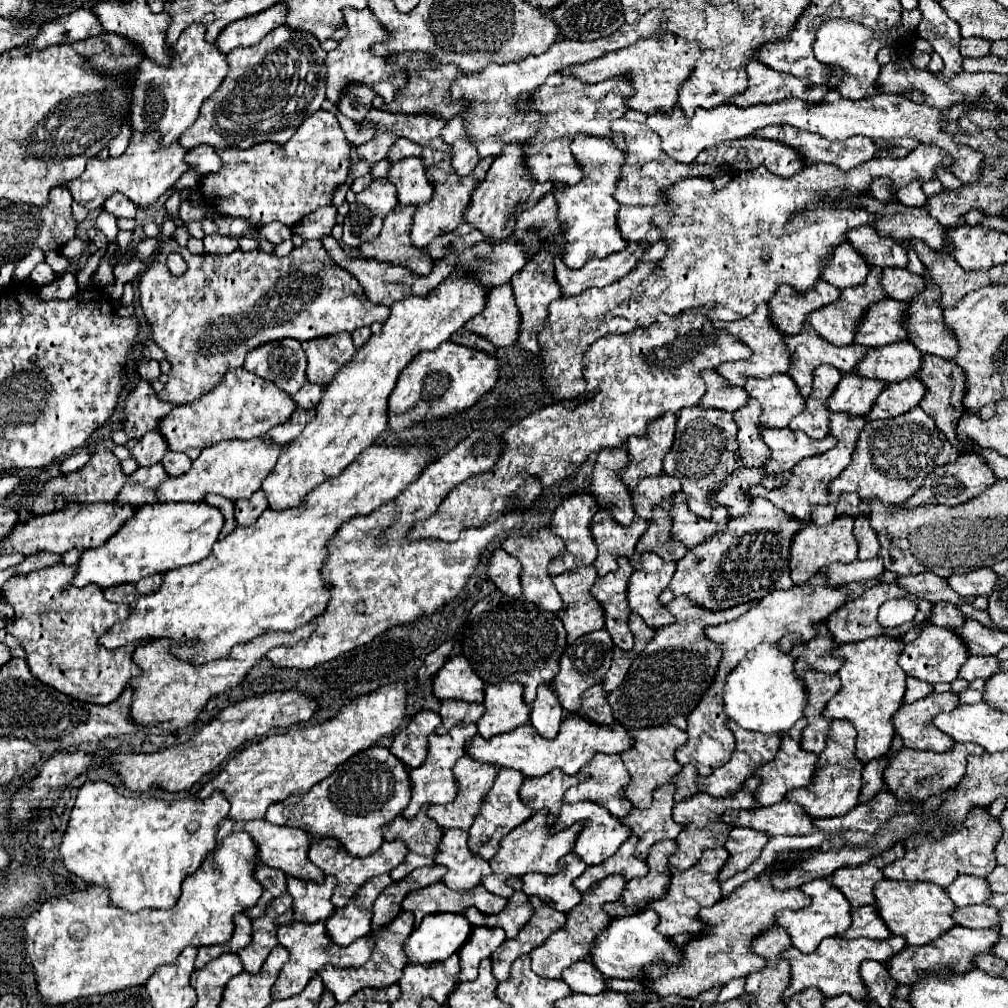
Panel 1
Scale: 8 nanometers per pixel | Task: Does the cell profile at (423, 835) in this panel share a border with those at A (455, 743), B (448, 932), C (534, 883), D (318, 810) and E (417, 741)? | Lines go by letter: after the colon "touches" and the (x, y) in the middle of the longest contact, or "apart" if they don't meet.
A: touches (417, 812)
B: apart
C: apart
D: touches (388, 825)
E: apart

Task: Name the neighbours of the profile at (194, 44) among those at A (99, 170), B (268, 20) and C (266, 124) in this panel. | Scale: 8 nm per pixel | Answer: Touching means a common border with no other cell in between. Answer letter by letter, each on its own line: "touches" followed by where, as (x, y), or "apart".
A: touches (158, 132)
B: touches (220, 48)
C: touches (210, 95)

